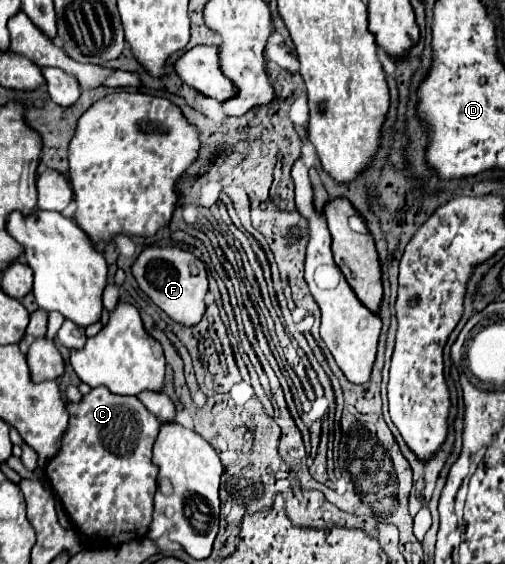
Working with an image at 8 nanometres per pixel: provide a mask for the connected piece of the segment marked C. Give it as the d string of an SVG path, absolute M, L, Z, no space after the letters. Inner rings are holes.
M106 387L92 389L80 403L68 403L68 413L68 431L64 433L58 455L46 465L46 475L70 521L92 547L114 547L130 539L146 537L152 521L152 501L158 475L152 463L152 447L158 437L160 421L136 397L120 397L110 393Z

